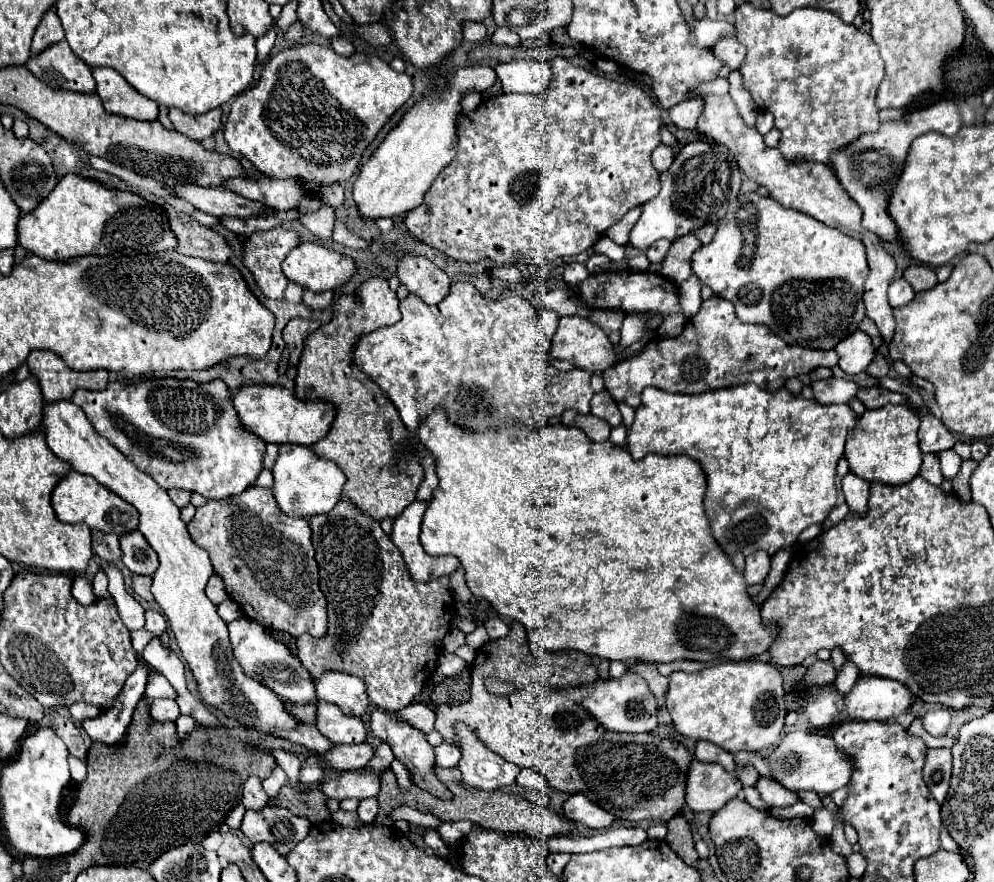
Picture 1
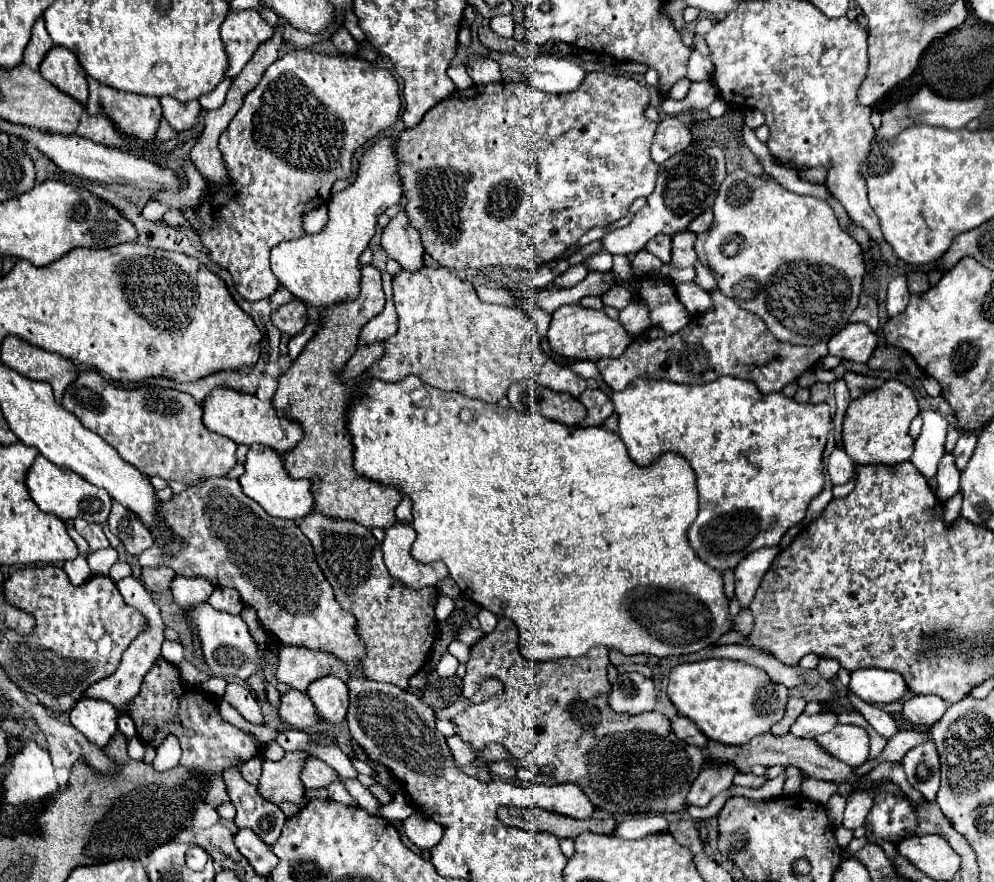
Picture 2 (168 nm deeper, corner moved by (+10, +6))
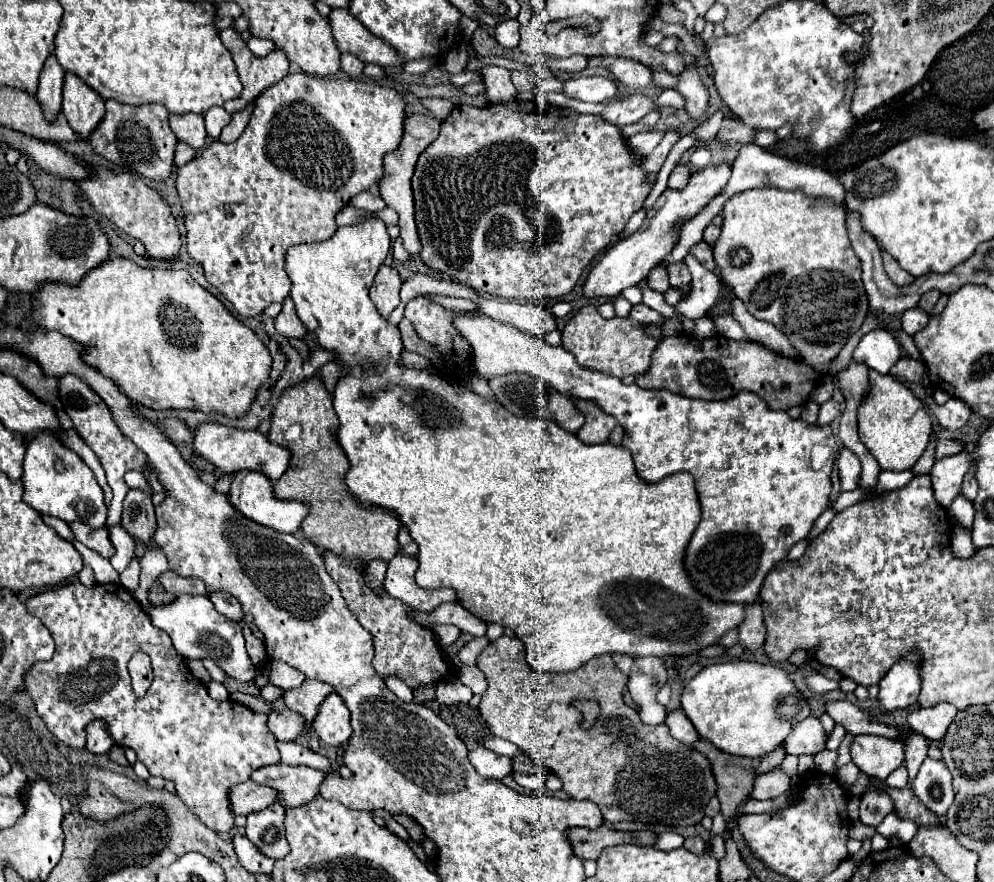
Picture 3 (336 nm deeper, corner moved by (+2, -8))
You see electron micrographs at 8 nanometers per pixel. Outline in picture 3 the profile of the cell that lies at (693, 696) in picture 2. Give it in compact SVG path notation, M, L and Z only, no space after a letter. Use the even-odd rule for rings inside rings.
M730 660L704 666L682 690L682 710L700 738L736 756L760 758L776 750L794 724L810 716L808 700L798 692L788 672L776 664Z

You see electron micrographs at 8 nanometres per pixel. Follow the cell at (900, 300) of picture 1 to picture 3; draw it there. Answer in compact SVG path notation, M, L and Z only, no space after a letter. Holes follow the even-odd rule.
M910 308L902 314L902 330L908 336L914 336L922 328L926 328L928 320L930 320L930 316L926 312L920 312L920 308Z

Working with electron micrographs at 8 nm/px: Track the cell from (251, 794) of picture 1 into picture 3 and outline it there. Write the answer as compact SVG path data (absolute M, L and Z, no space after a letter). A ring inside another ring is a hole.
M280 762L254 770L250 780L276 790L276 800L280 800L284 808L296 808L318 794L324 772L310 766L286 766Z

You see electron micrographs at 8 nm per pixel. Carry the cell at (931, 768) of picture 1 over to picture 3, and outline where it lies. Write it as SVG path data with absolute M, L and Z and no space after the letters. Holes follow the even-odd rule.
M924 760L918 776L912 782L912 790L922 804L926 804L926 808L938 816L944 816L954 802L950 772L942 760Z

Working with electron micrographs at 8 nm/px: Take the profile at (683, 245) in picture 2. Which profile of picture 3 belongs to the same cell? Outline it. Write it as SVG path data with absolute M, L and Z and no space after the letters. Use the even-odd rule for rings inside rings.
M702 240L702 242L698 242L690 252L704 264L704 268L708 268L708 270L712 270L712 272L716 270L714 254L712 254L712 246L710 246L710 244L704 244L704 240Z

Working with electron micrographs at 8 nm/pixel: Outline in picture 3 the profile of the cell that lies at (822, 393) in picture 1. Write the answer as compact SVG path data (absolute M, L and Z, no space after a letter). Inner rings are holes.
M828 400L820 406L820 416L818 416L818 424L820 426L828 426L836 420L836 416L840 414L840 404L836 400Z

